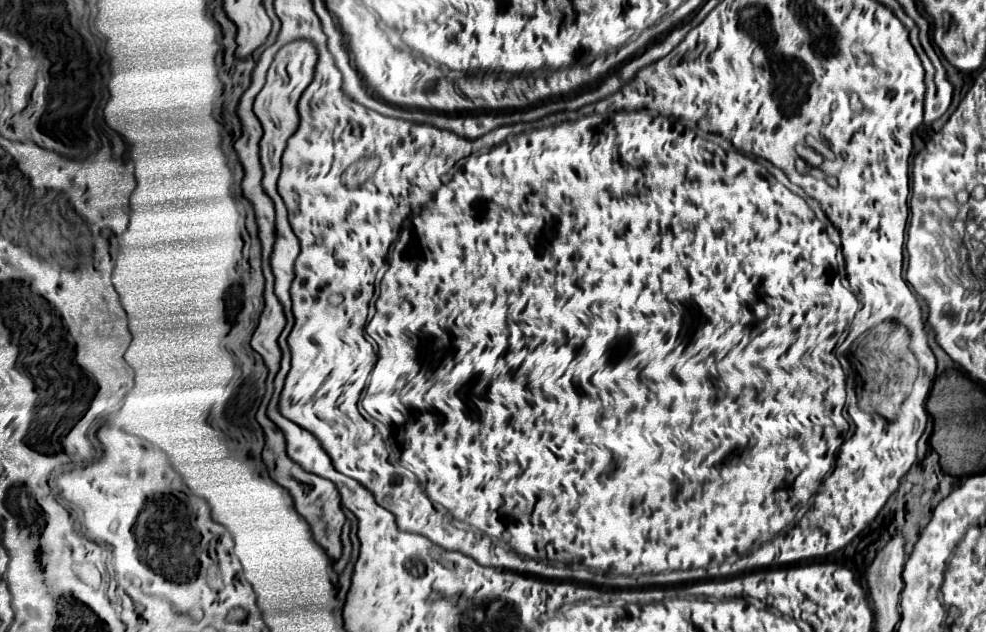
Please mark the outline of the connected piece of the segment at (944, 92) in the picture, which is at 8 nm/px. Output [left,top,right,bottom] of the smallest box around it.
[935,77,953,117]

